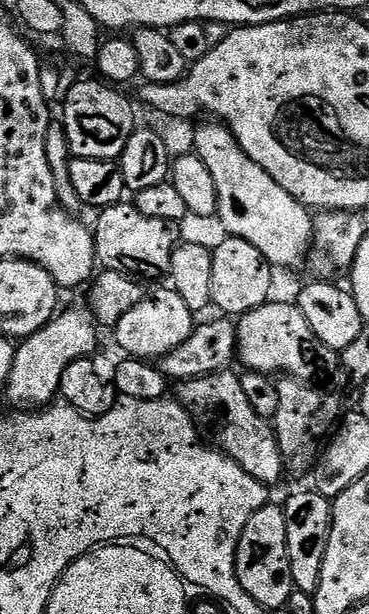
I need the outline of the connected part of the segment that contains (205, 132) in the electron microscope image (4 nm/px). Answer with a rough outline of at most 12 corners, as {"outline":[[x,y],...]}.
{"outline":[[218,121],[193,154],[217,222],[275,268],[307,262],[314,219]]}

